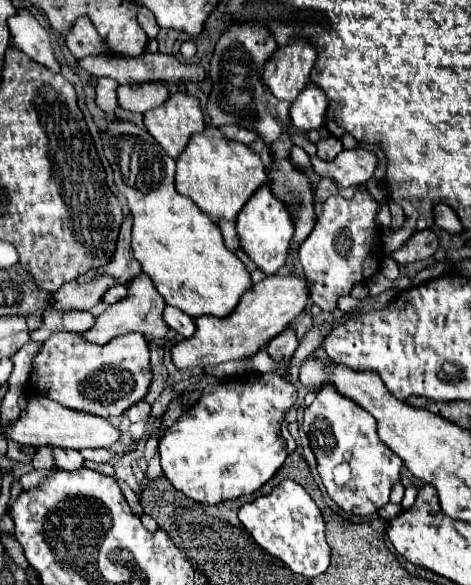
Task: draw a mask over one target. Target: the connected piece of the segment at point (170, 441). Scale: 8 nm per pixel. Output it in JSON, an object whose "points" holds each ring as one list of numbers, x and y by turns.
{"points":[[246,373,242,377,226,381,228,383,214,383,204,387,200,401,192,409,184,411,176,419,176,423,162,433,158,441,164,477,186,497,206,505,216,505,228,499,250,495,258,491,280,469,286,459,286,443,280,435,280,425,286,411,290,411,298,399,296,385,276,373]]}

